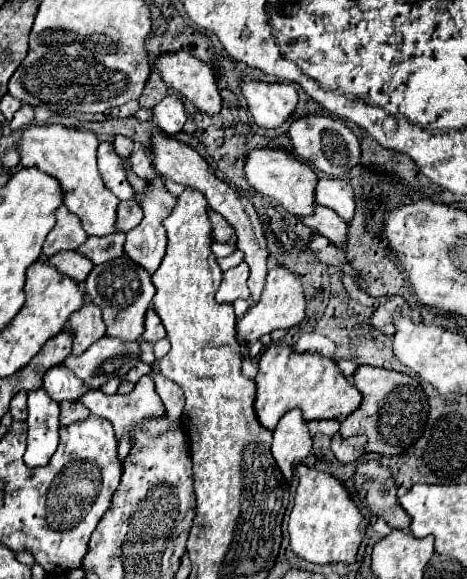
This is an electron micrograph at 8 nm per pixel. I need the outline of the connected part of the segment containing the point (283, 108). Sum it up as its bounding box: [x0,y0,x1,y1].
[243,81,297,129]

